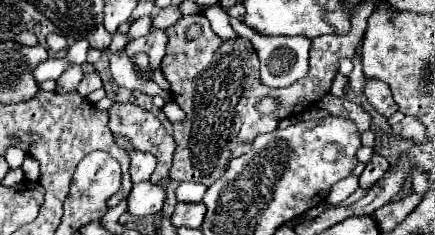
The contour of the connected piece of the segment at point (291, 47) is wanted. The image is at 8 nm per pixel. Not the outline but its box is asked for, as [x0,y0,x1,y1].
[229,17,312,89]

